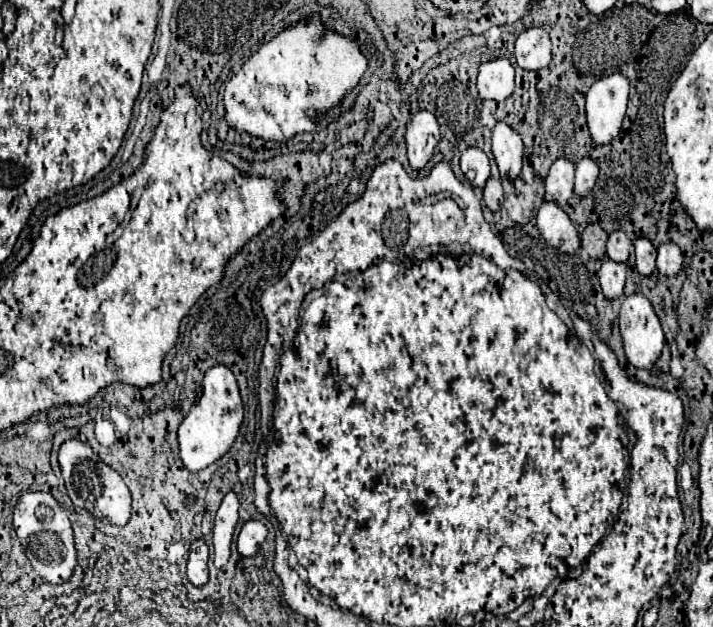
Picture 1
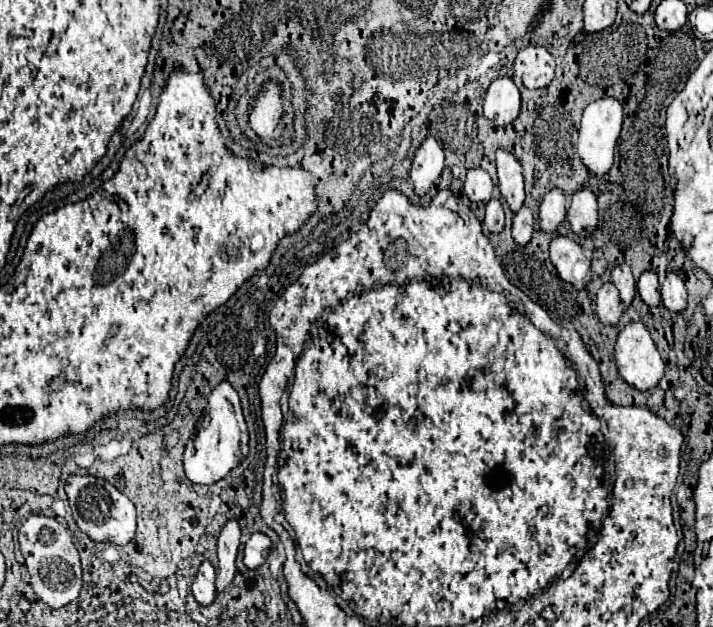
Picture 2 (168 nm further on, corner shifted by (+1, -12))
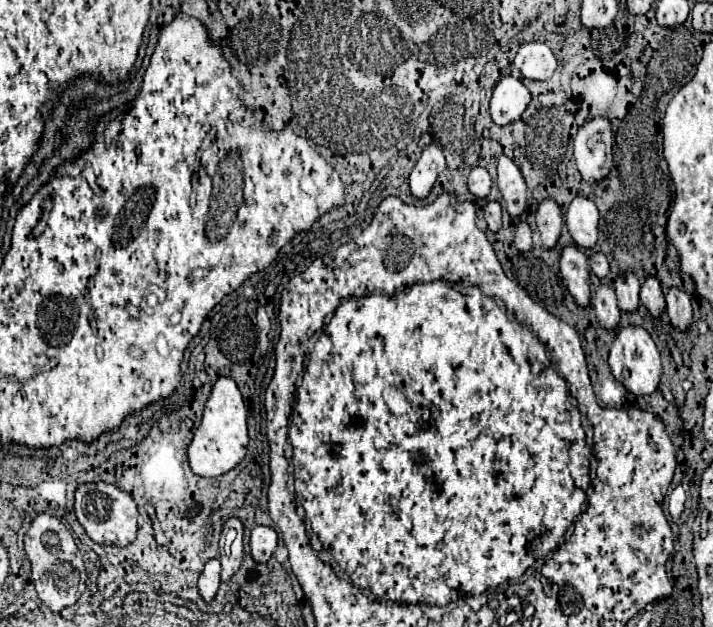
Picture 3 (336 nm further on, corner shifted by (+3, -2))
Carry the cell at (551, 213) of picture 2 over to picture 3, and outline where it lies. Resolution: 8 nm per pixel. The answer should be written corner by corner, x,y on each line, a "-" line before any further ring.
544,199
536,211
536,225
546,247
554,247
562,229
562,211
552,199

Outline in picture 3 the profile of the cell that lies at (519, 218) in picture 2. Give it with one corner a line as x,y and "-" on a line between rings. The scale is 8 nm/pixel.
526,221
518,223
514,243
516,243
518,251
528,251
532,247
532,229
530,229
530,225

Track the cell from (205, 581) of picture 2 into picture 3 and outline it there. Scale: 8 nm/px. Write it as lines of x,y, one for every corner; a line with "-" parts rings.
210,559
204,565
204,571
200,573
200,579
198,579
198,591
200,591
202,599
212,601
218,591
218,585
220,585
220,561

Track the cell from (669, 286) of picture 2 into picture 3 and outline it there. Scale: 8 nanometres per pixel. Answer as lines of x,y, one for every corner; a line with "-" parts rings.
672,287
666,293
666,313
670,317
670,323
678,329
688,329
692,323
692,307
690,307
690,297
686,291

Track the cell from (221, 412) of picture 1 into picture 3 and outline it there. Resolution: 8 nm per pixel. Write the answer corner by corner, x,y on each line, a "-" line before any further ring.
220,377
206,401
202,423
196,429
188,447
190,469
200,477
218,477
234,469
246,455
248,431
246,431
246,405
236,383
230,377

